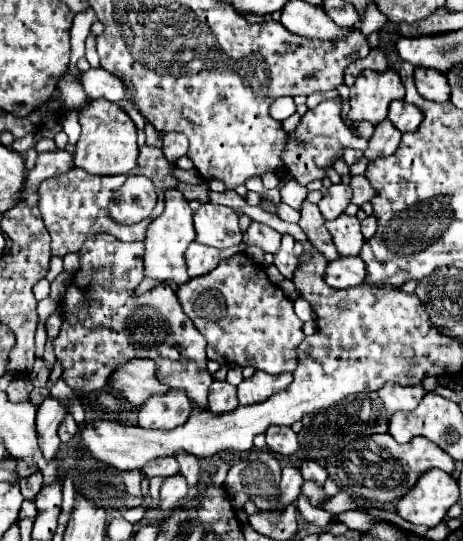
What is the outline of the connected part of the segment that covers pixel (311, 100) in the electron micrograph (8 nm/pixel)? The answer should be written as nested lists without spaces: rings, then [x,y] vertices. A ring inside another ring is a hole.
[[[331,90],[331,91],[328,91],[328,92],[316,92],[316,93],[312,93],[311,95],[308,95],[306,97],[306,105],[307,105],[307,107],[309,109],[313,109],[320,102],[329,99],[329,95],[333,95],[333,98],[335,98],[339,94],[338,94],[337,90]]]

